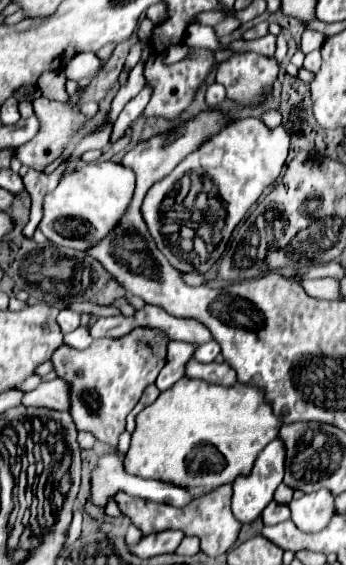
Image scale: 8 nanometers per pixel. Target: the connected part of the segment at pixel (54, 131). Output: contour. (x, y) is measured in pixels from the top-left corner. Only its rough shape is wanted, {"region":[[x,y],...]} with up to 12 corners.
{"region":[[33,100],[39,132],[17,150],[21,164],[43,172],[87,122],[79,100]]}

